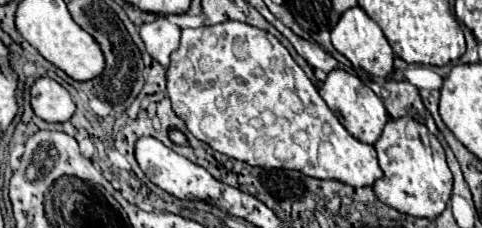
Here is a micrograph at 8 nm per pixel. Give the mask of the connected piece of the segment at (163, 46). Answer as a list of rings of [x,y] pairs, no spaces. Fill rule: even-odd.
[[[158,18],[150,24],[140,26],[140,36],[146,44],[148,54],[162,66],[170,64],[170,54],[180,44],[180,28],[168,18]]]

